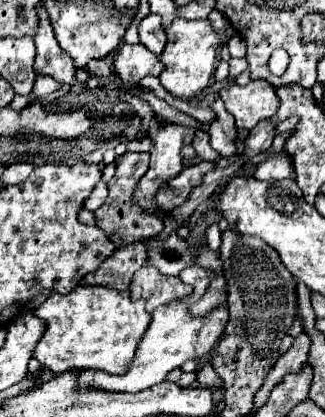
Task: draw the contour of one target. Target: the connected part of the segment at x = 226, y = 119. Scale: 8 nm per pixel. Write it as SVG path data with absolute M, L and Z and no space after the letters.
M221 99L213 101L213 111L217 113L217 121L211 125L211 147L225 159L231 159L237 155L237 127L233 123L233 115L227 113Z

